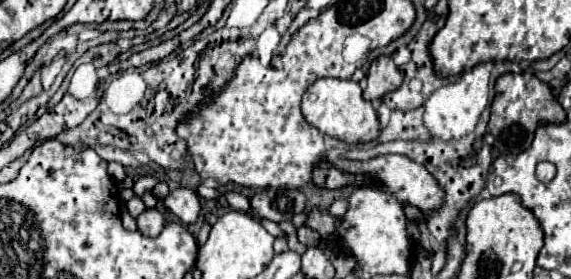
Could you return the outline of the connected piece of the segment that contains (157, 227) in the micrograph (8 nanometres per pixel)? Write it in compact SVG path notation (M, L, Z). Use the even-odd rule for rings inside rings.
M148 209L144 211L138 219L138 231L146 237L158 237L160 231L164 229L164 215L158 209Z

